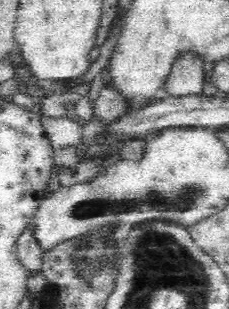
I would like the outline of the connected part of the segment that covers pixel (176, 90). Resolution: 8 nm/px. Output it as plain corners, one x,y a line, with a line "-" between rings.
186,50
176,53
163,82
163,89
174,96
202,93
204,62
198,51

